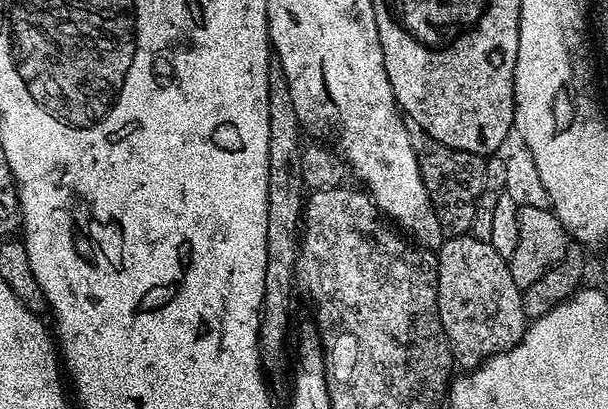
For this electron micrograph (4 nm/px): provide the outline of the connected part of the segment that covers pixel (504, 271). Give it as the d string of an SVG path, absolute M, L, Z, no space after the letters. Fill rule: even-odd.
M469 233L450 236L437 247L438 259L438 307L440 324L450 345L455 363L462 368L473 368L491 358L493 354L504 352L516 345L526 335L528 319L522 303L522 290L512 280L510 263L492 248L485 237L470 238Z

